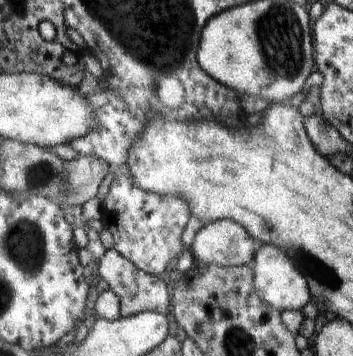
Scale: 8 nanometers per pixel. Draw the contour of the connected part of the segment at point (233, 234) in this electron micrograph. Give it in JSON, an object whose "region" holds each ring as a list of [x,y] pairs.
{"region":[[[233,220],[205,222],[194,236],[191,254],[199,264],[237,267],[252,264],[259,243]]]}

